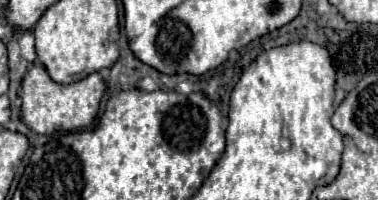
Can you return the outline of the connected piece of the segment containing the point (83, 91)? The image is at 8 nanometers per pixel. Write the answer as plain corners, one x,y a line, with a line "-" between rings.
34,61
34,65
30,67
30,71
26,73
26,77
22,81
22,91
20,91
22,121
32,131
42,133
42,135
52,135
56,131
86,129
92,125
92,121
98,113
104,91
106,91
106,83
100,73
92,73
92,75
84,77
82,81
76,81
70,85
60,85
50,79
50,75
46,73
42,63

